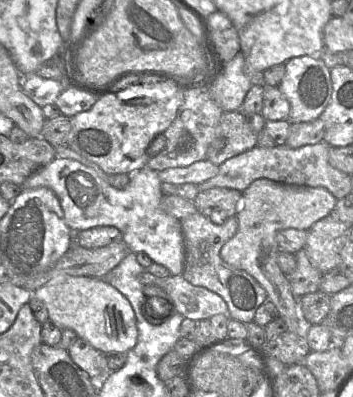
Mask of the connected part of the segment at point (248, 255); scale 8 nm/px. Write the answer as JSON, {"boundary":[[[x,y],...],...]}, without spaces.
{"boundary":[[[265,178],[256,179],[242,192],[242,202],[235,216],[238,220],[237,232],[221,249],[221,257],[226,263],[246,271],[259,282],[287,330],[301,338],[307,338],[310,325],[302,315],[299,299],[291,292],[287,276],[277,264],[279,249],[276,235],[288,228],[307,231],[328,216],[336,203],[337,199],[322,187],[286,185]]]}

